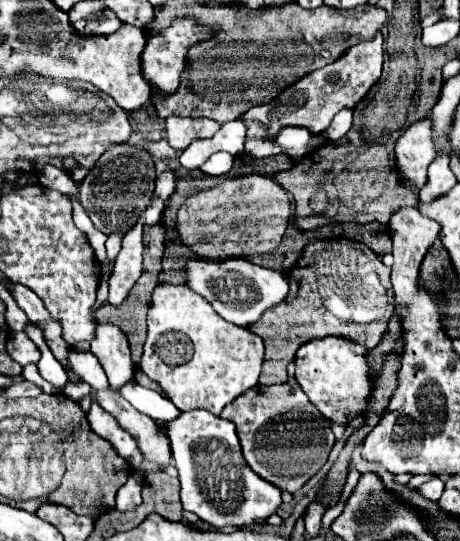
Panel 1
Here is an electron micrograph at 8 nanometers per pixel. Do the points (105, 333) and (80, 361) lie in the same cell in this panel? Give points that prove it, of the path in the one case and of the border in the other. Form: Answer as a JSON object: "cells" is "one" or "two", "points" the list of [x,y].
{"cells":"two","points":[[77,350],[93,352],[93,355],[99,358],[113,391]]}

